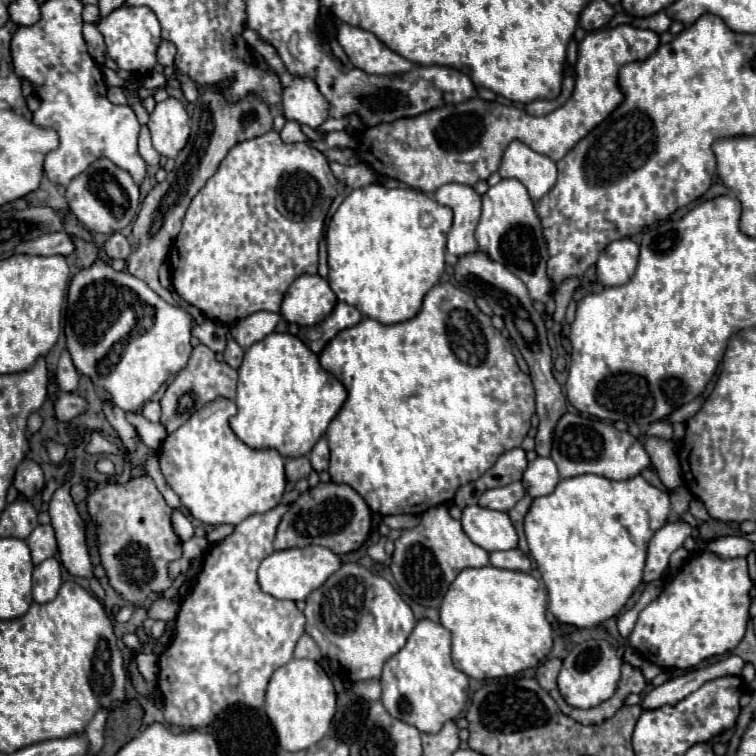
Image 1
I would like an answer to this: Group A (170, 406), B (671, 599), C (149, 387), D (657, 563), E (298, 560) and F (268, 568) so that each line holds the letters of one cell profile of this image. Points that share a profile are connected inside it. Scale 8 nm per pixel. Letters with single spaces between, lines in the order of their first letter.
A
B
C
D
E F

